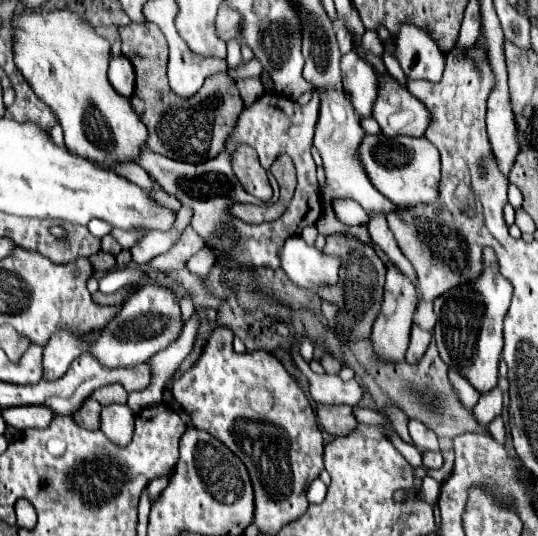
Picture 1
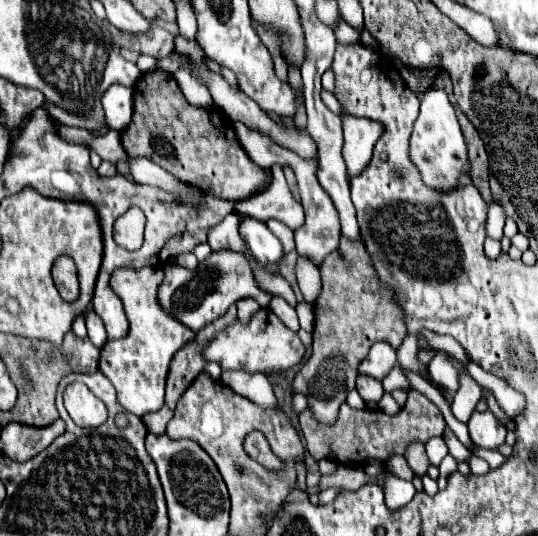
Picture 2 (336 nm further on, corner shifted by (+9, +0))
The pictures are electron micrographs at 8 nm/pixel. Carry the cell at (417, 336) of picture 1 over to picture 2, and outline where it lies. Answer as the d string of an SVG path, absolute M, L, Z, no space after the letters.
M377 342L371 346L367 358L361 362L359 372L367 376L375 376L377 380L383 380L395 364L397 364L397 350L385 342Z

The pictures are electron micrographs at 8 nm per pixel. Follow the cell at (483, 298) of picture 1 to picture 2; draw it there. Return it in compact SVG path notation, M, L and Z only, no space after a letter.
M473 410L467 422L467 428L469 428L471 440L483 448L495 448L497 444L503 444L507 434L505 426L497 420L497 416L491 410L485 410L485 412Z

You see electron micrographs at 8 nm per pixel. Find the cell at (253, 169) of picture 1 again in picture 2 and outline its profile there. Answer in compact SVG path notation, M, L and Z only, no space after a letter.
M163 70L143 74L133 88L133 120L121 132L121 144L131 156L145 156L181 182L197 184L221 198L241 200L265 184L265 172L241 148L233 122L221 110L197 108L187 102L175 78Z

